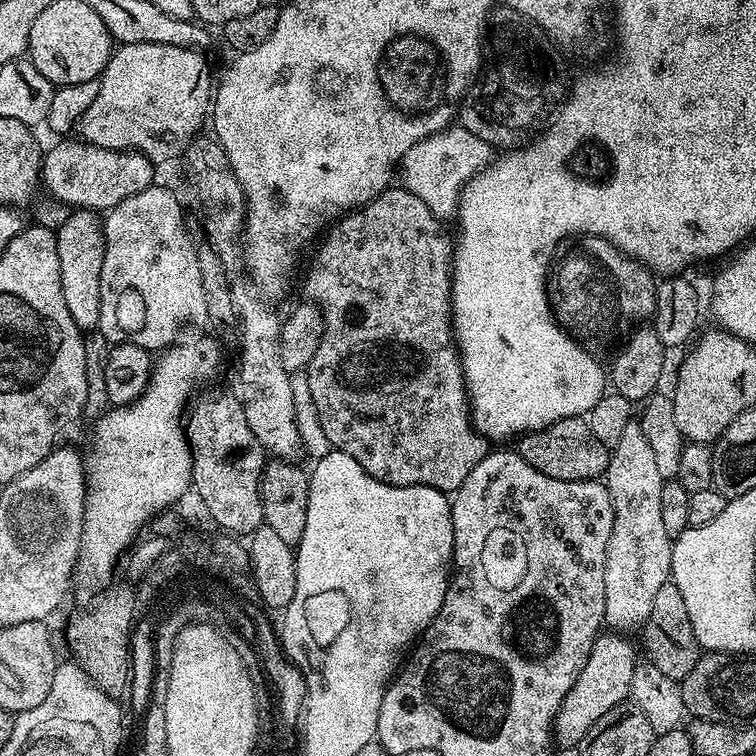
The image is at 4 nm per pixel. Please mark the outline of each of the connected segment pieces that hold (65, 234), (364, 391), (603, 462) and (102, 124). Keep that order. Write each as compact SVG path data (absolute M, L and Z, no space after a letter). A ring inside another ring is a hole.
M77 208L69 211L63 217L62 223L55 229L56 241L58 242L58 266L62 274L62 298L66 298L66 310L70 310L70 318L81 330L96 330L100 326L100 315L102 314L102 258L104 257L104 222L99 211L90 208Z
M389 186L384 189L384 193L374 197L369 204L364 205L363 208L357 208L349 212L346 216L341 216L335 224L327 229L326 235L319 241L319 244L321 243L320 249L317 250L316 257L313 258L312 265L308 268L308 277L304 280L305 294L312 299L309 301L315 302L318 305L321 314L324 316L322 342L318 342L318 350L315 352L314 358L308 363L306 375L310 382L310 394L314 398L314 406L318 406L318 422L322 422L322 430L326 430L326 438L332 444L335 451L350 454L350 458L354 458L354 462L358 462L358 466L362 466L362 470L366 470L366 474L370 474L387 484L393 484L394 486L430 486L442 493L454 494L460 489L462 482L466 482L466 474L470 474L470 470L474 470L474 466L478 466L478 462L482 462L482 458L488 456L490 442L481 432L477 432L473 428L470 419L468 390L464 383L464 368L460 364L460 354L454 343L452 334L452 258L454 255L454 240L453 237L450 238L444 233L444 228L445 225L437 220L430 206L426 206L426 202L422 202L422 198L418 194L414 194L411 190L403 186Z
M579 416L562 418L537 432L525 432L514 444L515 451L534 470L559 480L600 480L608 471L610 449L590 434L587 419Z
M134 42L133 44L120 44L108 59L108 64L104 68L104 73L99 78L98 98L94 98L94 103L86 114L82 114L78 125L79 139L85 144L93 144L99 148L109 148L115 152L141 152L144 157L151 160L153 165L160 166L167 160L176 160L185 155L191 141L201 135L200 127L205 127L210 116L210 105L214 99L214 76L208 73L208 64L204 61L205 53L194 48L183 48L182 46L170 46L169 44L159 44L158 42Z

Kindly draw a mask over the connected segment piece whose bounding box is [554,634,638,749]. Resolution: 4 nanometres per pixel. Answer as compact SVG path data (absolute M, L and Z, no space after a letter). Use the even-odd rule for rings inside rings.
M601 634L597 636L594 646L590 650L590 658L578 674L578 682L566 694L562 706L556 715L554 725L554 740L557 745L564 748L575 749L583 741L584 736L614 706L625 703L632 690L634 670L638 663L638 648L631 644L629 637L624 634Z

